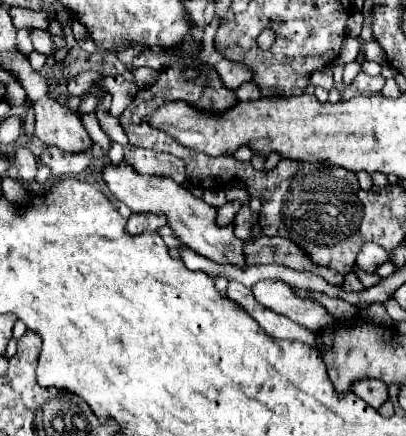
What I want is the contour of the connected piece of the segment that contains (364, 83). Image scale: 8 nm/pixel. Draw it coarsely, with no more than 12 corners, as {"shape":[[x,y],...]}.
{"shape":[[363,70],[353,86],[363,94],[377,94],[385,86],[383,76],[367,76]]}

